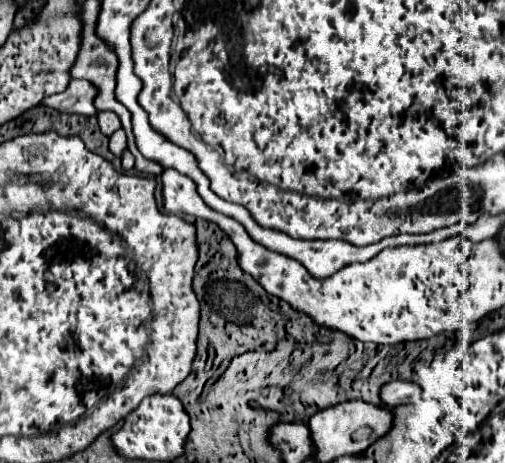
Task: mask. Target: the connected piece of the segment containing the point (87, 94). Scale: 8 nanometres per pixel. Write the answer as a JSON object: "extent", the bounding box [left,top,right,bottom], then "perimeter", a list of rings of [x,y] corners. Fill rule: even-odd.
{"extent":[42,80,98,116],"perimeter":[[[72,80],[70,86],[60,92],[48,96],[42,104],[56,108],[58,112],[66,114],[82,114],[82,116],[94,116],[94,98],[98,96],[98,88],[90,84],[88,80]]]}

